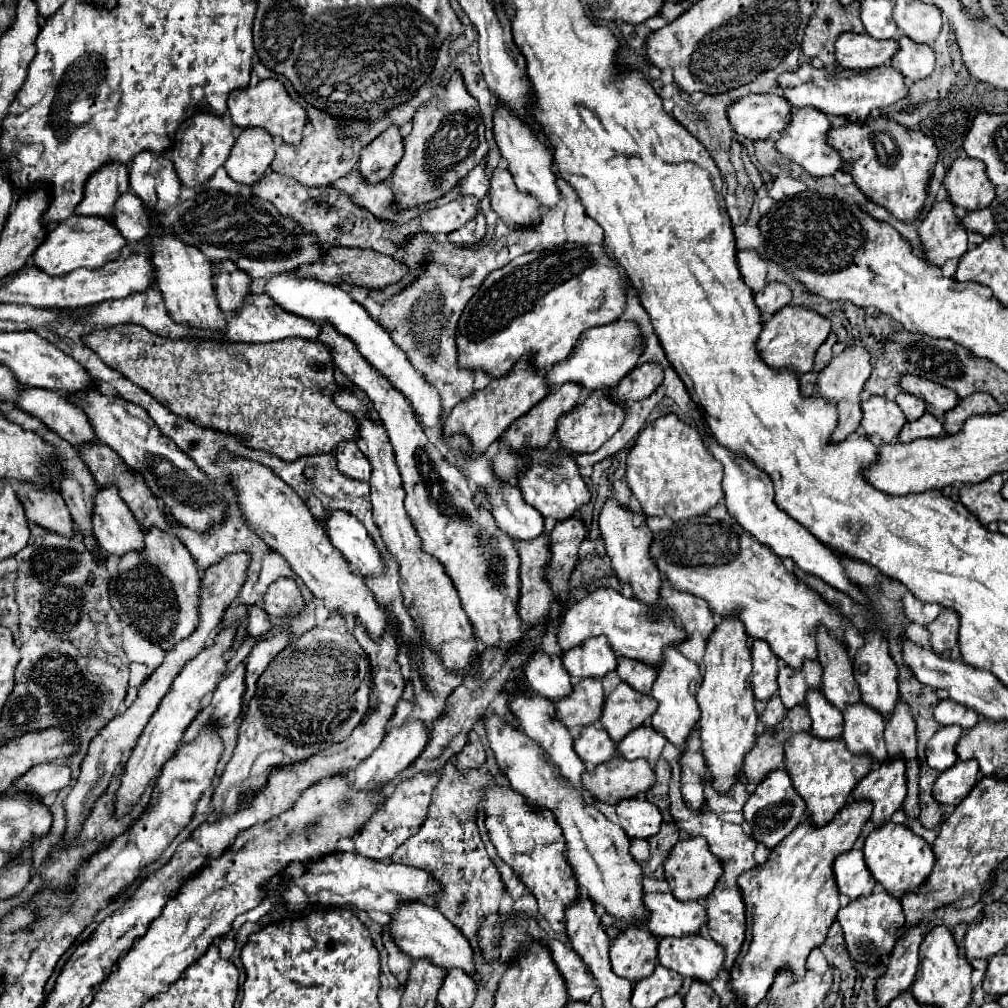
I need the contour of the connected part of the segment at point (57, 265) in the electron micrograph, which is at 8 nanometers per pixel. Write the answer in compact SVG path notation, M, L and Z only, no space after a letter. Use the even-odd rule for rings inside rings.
M71 215L69 219L57 223L55 229L49 231L47 239L35 251L35 267L49 275L65 275L77 267L99 269L101 263L109 263L119 259L121 249L127 245L127 239L119 233L119 229L107 221L105 217L79 217Z

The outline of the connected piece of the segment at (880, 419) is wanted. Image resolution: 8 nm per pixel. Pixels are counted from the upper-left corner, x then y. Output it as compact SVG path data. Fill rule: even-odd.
M873 395L861 403L863 421L861 427L867 435L879 435L883 443L895 443L901 427L907 423L903 411L895 401Z

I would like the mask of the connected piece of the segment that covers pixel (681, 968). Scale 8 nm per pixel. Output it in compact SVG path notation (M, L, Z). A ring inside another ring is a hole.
M703 935L685 937L685 941L677 941L675 937L665 937L659 943L659 963L689 981L711 983L725 961L723 949L705 939Z

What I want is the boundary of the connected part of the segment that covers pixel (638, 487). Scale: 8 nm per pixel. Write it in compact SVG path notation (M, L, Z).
M665 415L655 419L651 425L647 425L635 445L631 447L627 455L627 485L637 497L637 501L643 507L645 515L655 515L655 517L669 517L673 521L687 519L687 517L697 517L697 515L707 515L721 499L723 499L723 489L721 489L721 465L711 457L707 451L705 443L701 441L701 435L695 427L679 421L677 415Z

